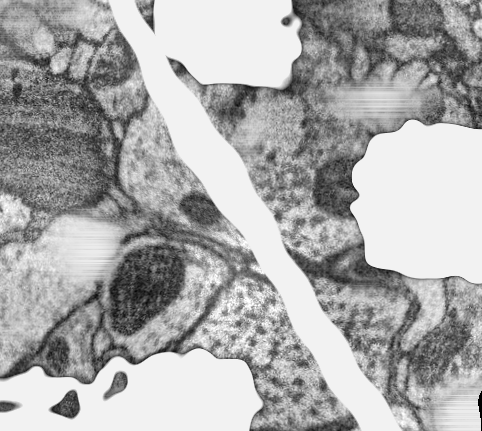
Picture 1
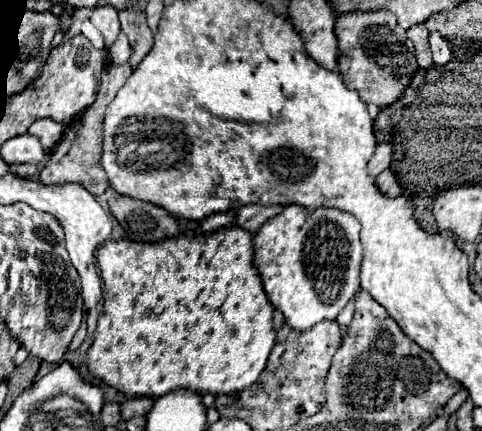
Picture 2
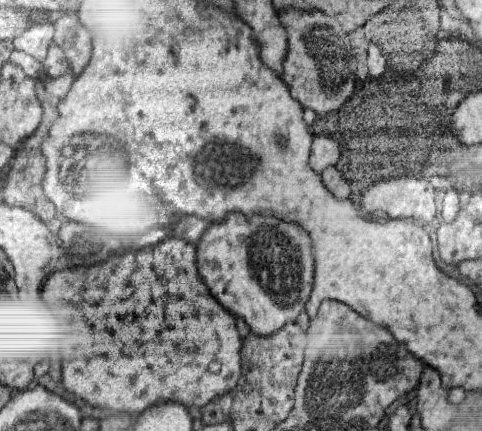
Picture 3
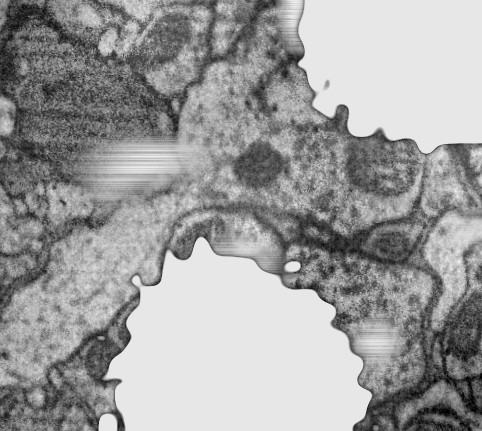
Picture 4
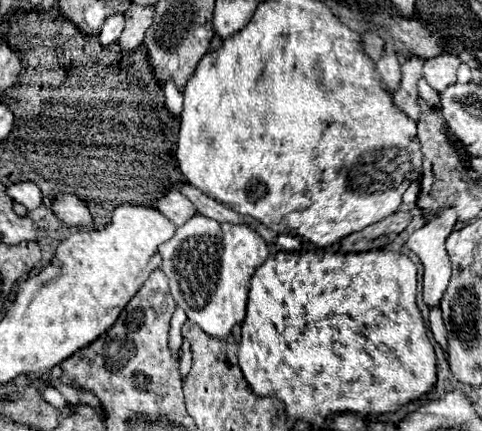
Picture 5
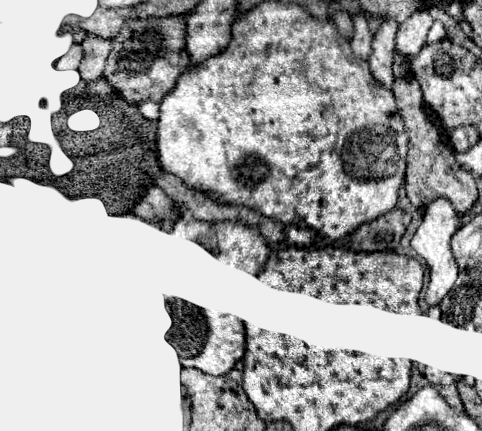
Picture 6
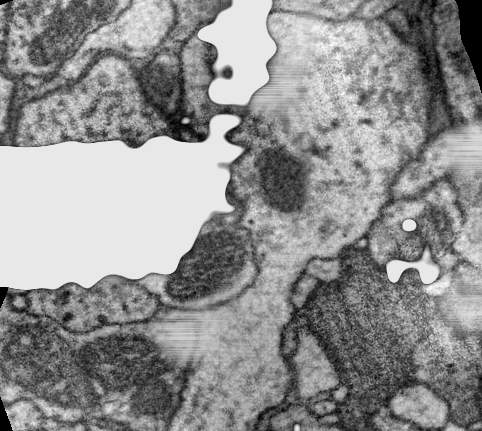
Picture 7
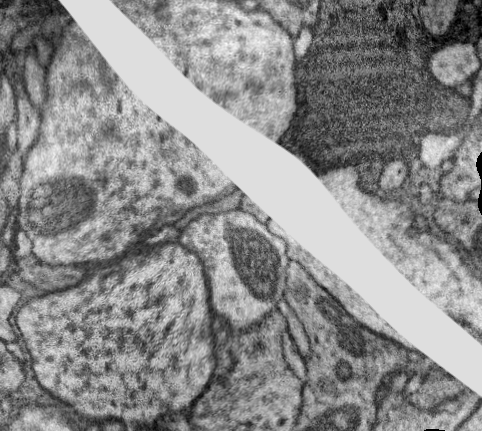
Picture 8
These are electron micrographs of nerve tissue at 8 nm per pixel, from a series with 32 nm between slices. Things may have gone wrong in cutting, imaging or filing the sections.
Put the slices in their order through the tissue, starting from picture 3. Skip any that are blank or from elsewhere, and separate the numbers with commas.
3, 7, 2, 4, 1, 6, 5, 8

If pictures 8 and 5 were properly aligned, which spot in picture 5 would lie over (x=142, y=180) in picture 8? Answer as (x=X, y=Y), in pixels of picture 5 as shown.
(x=300, y=180)

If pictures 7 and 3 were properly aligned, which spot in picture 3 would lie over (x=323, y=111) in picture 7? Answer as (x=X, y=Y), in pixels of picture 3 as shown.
(x=171, y=103)

